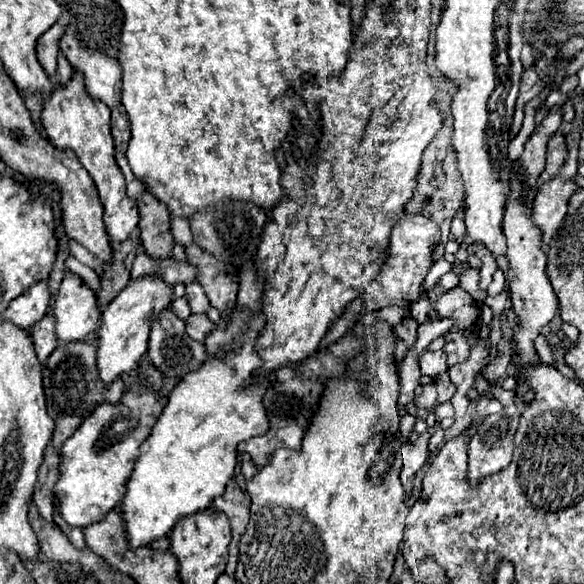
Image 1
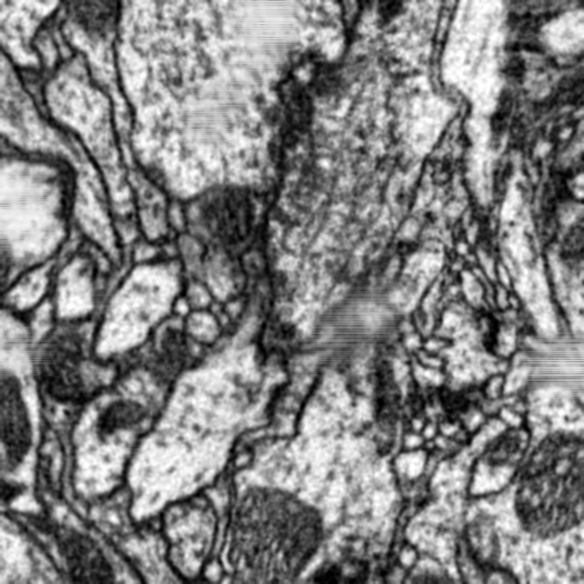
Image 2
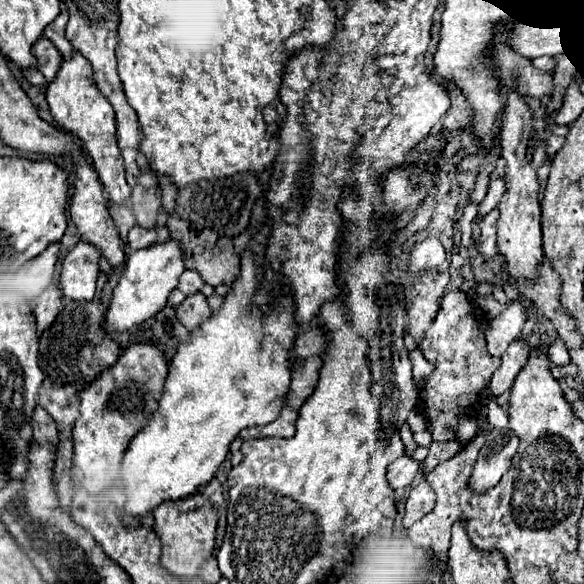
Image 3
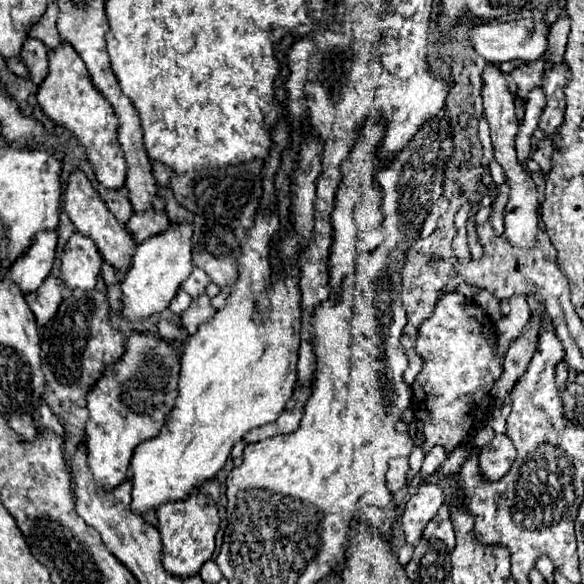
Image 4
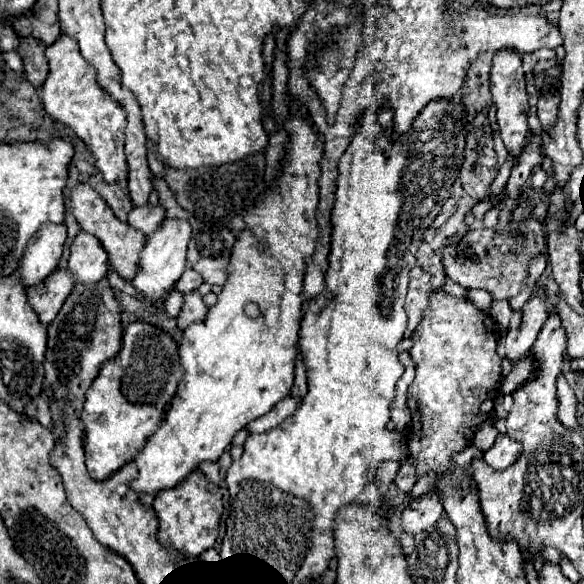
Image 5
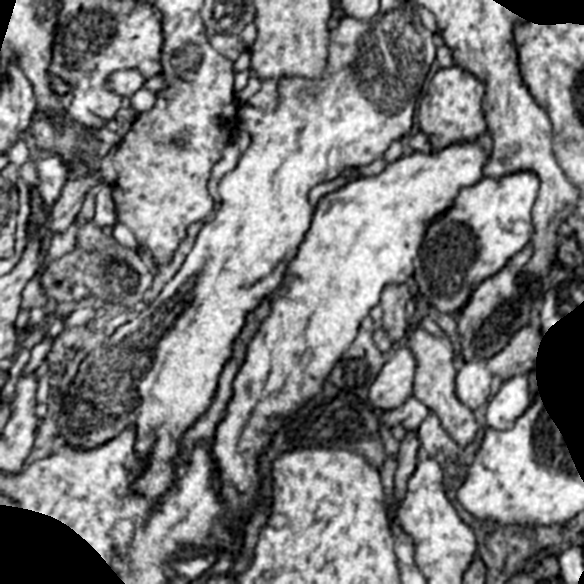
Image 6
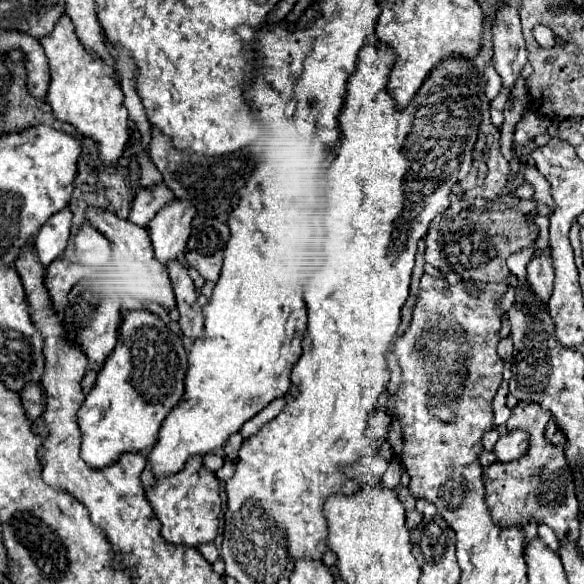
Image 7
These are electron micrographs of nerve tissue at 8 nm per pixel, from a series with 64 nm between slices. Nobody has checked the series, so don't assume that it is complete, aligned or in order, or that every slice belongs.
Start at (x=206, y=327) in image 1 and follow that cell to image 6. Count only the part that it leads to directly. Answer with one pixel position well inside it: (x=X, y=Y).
(x=393, y=298)

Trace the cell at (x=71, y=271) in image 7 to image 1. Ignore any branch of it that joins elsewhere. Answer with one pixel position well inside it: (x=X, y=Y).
(x=44, y=332)

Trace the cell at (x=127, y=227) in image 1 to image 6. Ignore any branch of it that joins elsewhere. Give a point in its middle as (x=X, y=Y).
(x=444, y=543)

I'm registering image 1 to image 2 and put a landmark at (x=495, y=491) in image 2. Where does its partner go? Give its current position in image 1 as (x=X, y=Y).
(x=493, y=472)

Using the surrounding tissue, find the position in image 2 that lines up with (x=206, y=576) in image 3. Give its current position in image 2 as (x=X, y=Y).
(x=208, y=572)

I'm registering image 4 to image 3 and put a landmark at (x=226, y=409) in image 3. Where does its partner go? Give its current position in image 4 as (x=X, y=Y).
(x=231, y=411)

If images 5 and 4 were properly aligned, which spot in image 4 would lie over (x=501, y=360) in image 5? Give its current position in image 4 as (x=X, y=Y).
(x=501, y=366)

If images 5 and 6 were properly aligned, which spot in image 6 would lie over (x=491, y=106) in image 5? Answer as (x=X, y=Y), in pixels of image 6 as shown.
(x=42, y=410)

